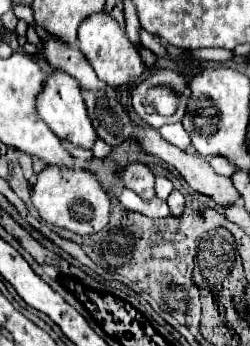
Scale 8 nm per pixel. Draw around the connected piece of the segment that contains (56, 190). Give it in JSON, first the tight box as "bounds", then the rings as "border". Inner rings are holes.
{"bounds":[32,166,110,236],"border":[[[46,166],[38,174],[38,182],[32,188],[32,204],[40,218],[58,228],[66,228],[80,236],[92,236],[100,232],[110,220],[110,198],[102,190],[98,178],[84,170],[68,170],[64,166]]]}

